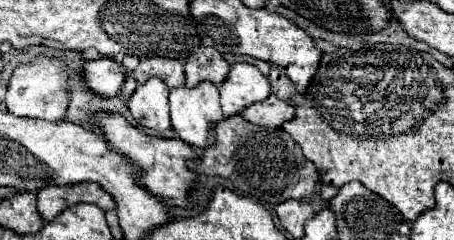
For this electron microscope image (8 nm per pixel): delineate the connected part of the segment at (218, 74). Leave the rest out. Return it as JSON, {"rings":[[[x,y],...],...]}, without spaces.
{"rings":[[[198,47],[186,61],[186,87],[196,87],[200,81],[212,81],[220,85],[226,81],[230,65],[212,47]]]}

